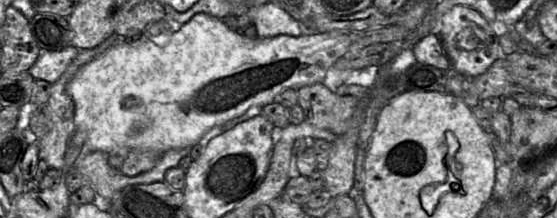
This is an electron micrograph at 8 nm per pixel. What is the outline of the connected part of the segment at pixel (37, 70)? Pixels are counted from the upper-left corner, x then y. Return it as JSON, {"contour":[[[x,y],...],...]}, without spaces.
{"contour":[[[68,46],[60,51],[40,50],[40,55],[29,73],[35,80],[45,80],[55,83],[66,71],[68,66],[78,54],[78,48]]]}

